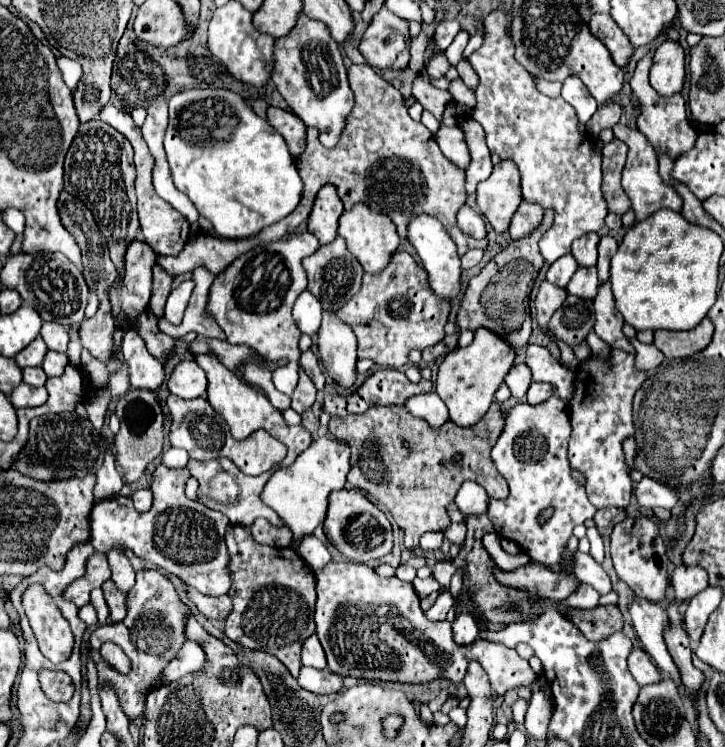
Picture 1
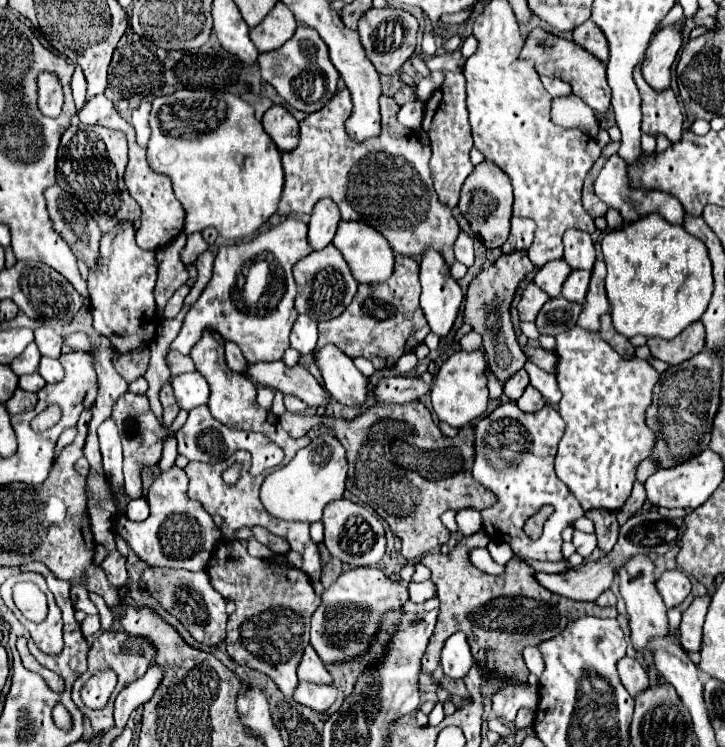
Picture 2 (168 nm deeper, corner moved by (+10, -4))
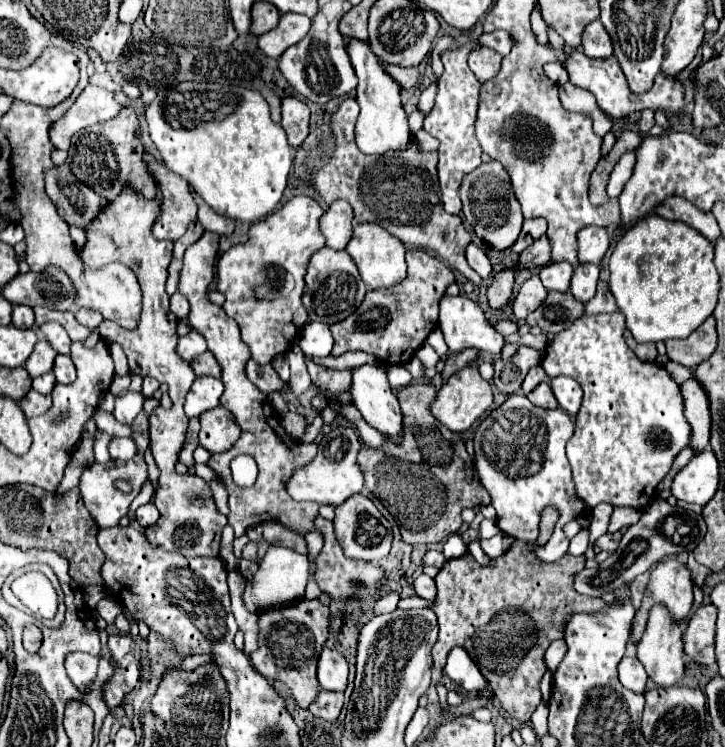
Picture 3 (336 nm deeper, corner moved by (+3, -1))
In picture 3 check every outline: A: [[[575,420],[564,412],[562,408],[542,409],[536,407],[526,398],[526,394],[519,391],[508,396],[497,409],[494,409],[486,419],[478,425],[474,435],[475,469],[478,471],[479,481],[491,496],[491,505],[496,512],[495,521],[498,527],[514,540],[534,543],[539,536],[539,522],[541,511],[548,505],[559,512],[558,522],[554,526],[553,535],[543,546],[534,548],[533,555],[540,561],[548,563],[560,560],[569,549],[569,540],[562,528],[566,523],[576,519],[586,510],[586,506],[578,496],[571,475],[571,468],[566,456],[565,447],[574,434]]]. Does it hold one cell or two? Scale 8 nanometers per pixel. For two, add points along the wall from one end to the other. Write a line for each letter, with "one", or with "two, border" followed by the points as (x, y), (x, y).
A: one

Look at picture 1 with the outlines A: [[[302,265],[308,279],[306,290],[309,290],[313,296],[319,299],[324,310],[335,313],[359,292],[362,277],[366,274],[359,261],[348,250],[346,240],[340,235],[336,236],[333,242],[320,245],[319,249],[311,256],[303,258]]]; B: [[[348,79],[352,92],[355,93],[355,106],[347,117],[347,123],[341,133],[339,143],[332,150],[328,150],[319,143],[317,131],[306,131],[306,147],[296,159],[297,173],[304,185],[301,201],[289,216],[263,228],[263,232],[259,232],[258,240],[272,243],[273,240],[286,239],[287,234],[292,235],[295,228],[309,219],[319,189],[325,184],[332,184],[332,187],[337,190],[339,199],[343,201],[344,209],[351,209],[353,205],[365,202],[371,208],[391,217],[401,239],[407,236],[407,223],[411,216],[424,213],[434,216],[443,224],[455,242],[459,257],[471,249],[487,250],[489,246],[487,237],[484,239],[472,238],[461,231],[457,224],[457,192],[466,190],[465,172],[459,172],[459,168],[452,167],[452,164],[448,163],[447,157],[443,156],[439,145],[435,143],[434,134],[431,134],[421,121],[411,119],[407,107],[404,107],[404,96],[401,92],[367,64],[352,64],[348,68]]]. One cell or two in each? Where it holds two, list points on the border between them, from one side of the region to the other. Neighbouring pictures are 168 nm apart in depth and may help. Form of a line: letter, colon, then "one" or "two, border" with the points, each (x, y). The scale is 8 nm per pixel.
A: one
B: one

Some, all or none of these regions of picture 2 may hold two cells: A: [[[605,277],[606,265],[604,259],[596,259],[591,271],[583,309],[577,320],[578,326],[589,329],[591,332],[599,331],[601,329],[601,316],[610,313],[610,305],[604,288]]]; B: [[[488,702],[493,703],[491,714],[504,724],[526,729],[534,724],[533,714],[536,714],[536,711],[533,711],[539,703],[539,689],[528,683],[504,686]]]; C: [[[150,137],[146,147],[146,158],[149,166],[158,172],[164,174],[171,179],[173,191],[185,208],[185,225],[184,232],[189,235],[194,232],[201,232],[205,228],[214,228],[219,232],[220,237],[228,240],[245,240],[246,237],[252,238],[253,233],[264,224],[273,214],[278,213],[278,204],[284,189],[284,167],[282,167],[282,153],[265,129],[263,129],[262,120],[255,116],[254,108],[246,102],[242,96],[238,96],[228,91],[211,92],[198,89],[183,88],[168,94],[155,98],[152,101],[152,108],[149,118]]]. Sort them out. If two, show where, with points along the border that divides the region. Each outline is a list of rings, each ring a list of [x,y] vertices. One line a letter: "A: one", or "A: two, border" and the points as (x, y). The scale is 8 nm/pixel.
A: one
B: two, border (534, 709), (522, 707), (515, 714), (513, 725)
C: one

